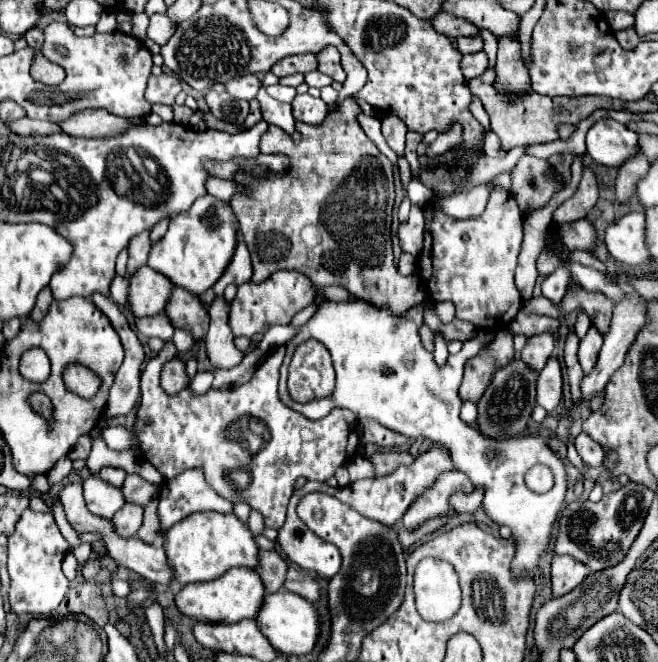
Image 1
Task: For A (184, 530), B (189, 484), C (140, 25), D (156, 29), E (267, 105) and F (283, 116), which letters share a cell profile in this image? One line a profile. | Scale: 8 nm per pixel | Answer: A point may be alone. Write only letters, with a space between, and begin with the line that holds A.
A
B
C
D
E F

